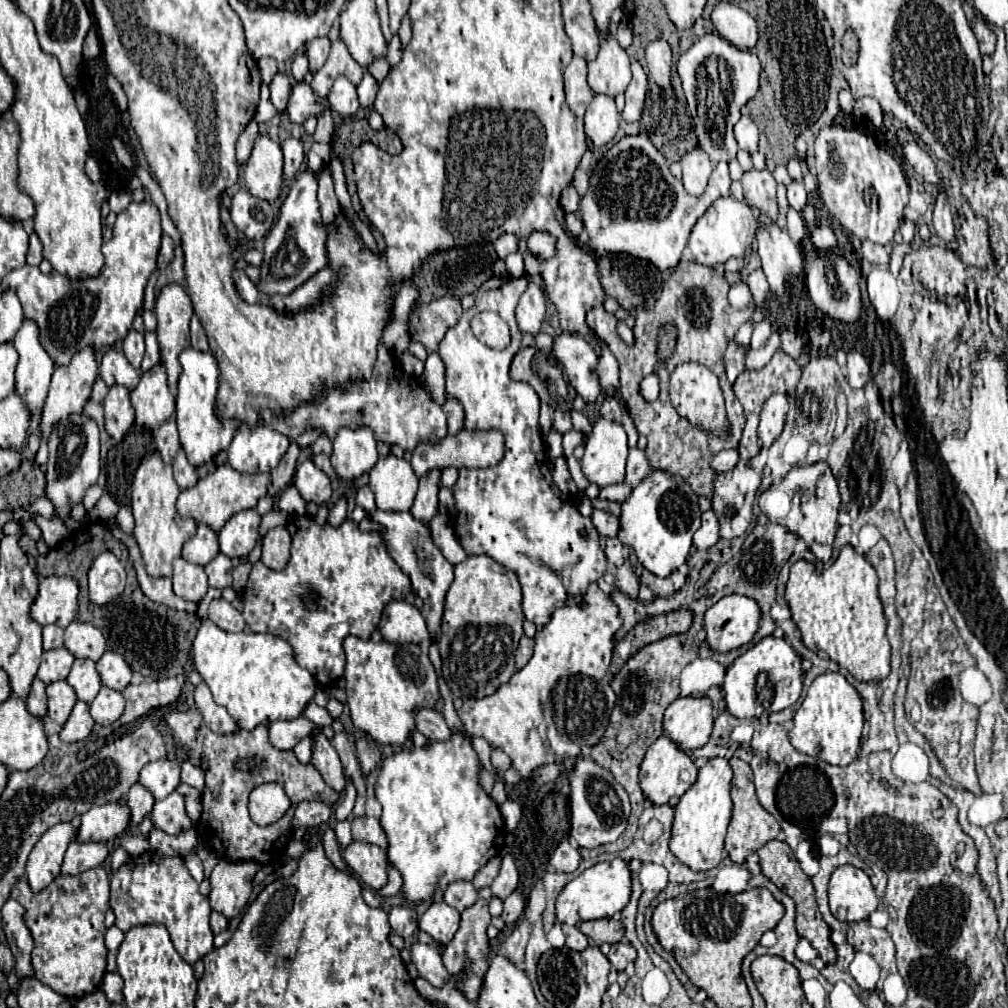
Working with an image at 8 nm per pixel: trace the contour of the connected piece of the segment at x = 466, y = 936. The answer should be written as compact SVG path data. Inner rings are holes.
M482 888L478 890L478 900L474 902L474 906L466 908L462 912L462 918L460 918L460 928L456 932L456 936L452 938L452 942L446 946L446 950L442 952L442 960L444 960L444 966L446 970L456 976L456 988L470 1000L470 1002L476 1002L480 992L482 992L482 986L484 986L484 976L486 976L486 970L488 970L488 964L490 964L490 958L492 958L492 952L490 952L490 946L488 946L488 936L486 936L486 928L490 924L490 914L488 914L488 902L492 898L492 892L490 888Z

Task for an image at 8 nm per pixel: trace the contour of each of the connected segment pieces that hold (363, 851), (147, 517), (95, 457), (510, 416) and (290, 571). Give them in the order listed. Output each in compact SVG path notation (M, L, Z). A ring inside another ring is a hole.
M350 842L342 852L348 868L372 890L380 890L388 882L388 856L382 848L364 842Z
M158 452L140 462L132 486L132 512L136 518L134 538L142 550L144 566L150 576L172 576L172 560L180 556L186 538L194 536L198 522L178 514L176 498L180 488L172 476L172 464L166 464Z
M72 414L60 420L48 436L50 460L46 470L46 496L52 500L56 514L64 520L68 518L68 508L72 502L82 502L84 492L96 484L100 474L100 430L98 424L86 414Z
M490 278L476 290L476 304L462 312L458 324L450 328L440 342L438 354L442 356L446 364L446 394L454 396L462 402L464 412L466 412L466 428L468 430L502 430L506 436L506 454L498 466L492 468L462 468L458 482L454 486L454 496L456 496L456 520L454 520L454 532L460 542L460 546L466 550L466 554L488 554L496 562L504 564L512 572L516 572L520 584L522 584L522 608L524 616L532 620L536 626L544 626L550 618L550 612L556 606L566 604L566 594L576 594L582 592L590 582L596 582L600 576L606 574L606 556L604 550L600 548L598 542L598 532L594 530L590 518L582 518L576 504L568 500L552 482L552 474L548 468L548 458L546 458L546 448L544 440L540 436L538 428L538 408L540 400L538 394L526 386L526 382L514 382L508 376L512 358L520 350L520 340L522 334L516 326L514 320L514 308L518 304L520 294L526 290L528 280L526 278L516 278L516 280L506 280L506 278ZM492 310L498 312L500 318L510 326L512 342L506 350L492 350L484 346L482 342L476 340L476 336L470 330L470 320L484 312Z
M292 518L288 522L292 534L292 558L284 570L276 572L264 566L260 560L252 564L248 584L244 588L242 616L252 632L274 634L284 638L296 652L296 660L306 668L320 686L328 686L344 674L344 650L342 640L346 636L370 638L378 626L382 606L390 600L404 598L412 586L410 578L398 570L396 562L386 554L382 540L374 532L362 532L352 520L334 528L330 524L318 526L312 518Z

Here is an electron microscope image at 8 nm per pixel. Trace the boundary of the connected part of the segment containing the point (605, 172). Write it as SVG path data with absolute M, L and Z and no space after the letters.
M646 134L626 136L598 160L590 174L590 188L580 200L580 220L588 232L588 250L596 258L604 258L608 254L628 254L652 262L658 270L676 268L692 226L716 198L730 196L730 184L732 180L728 176L728 164L720 162L711 174L706 192L700 198L692 198L686 194L682 182L676 182L668 168L668 160L654 148Z

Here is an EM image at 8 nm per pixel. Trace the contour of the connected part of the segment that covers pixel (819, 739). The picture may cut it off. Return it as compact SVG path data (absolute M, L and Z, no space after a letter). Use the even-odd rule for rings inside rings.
M824 672L810 684L804 702L794 714L794 726L788 732L788 738L802 754L834 766L848 766L858 756L862 726L864 716L860 694L840 672Z

